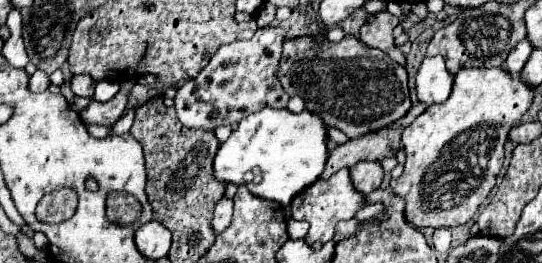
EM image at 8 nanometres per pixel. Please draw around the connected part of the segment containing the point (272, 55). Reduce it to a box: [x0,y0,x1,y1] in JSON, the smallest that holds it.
[174,27,288,129]

